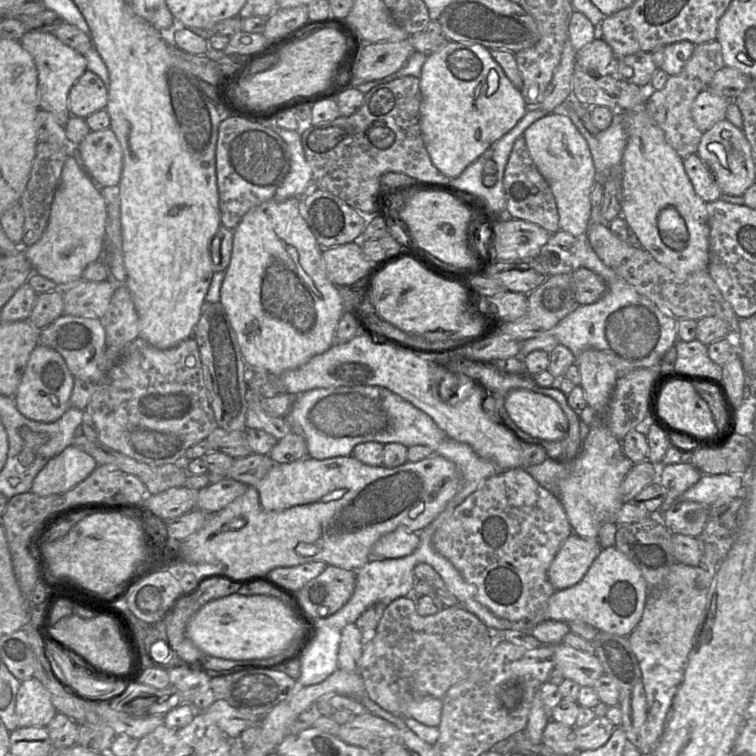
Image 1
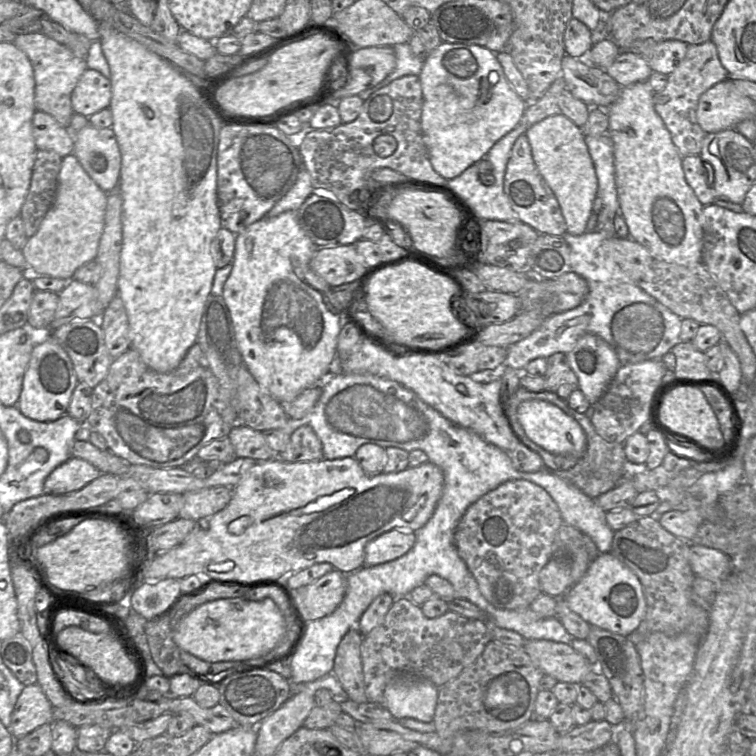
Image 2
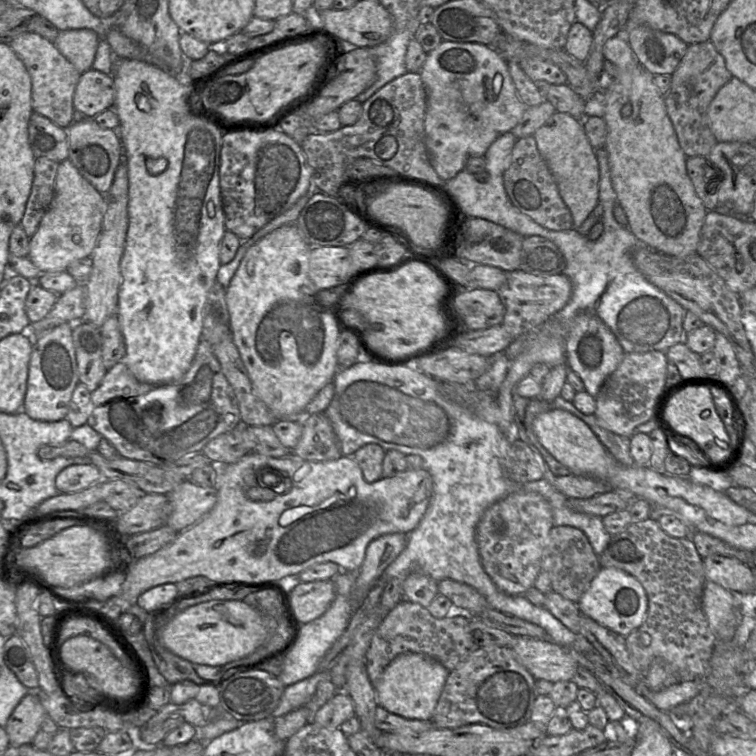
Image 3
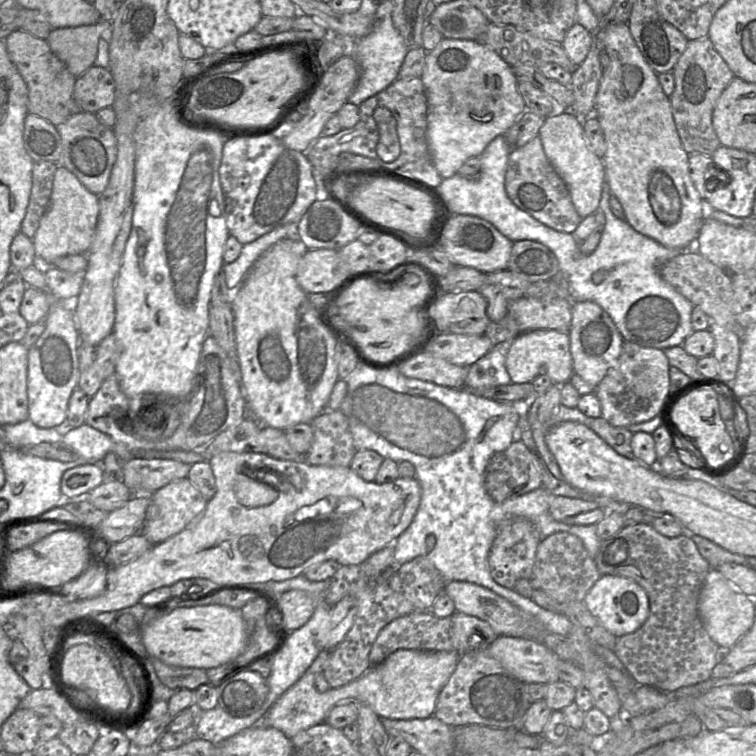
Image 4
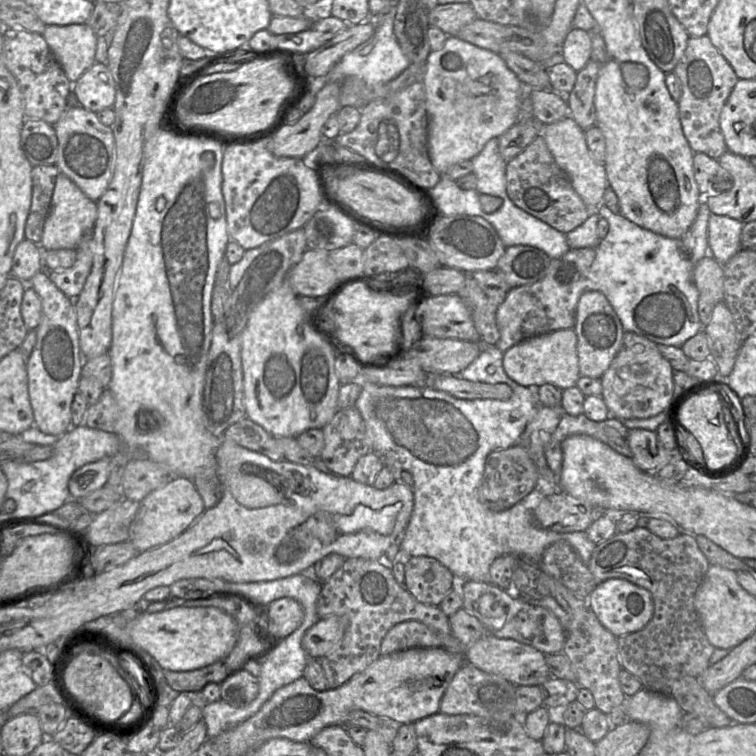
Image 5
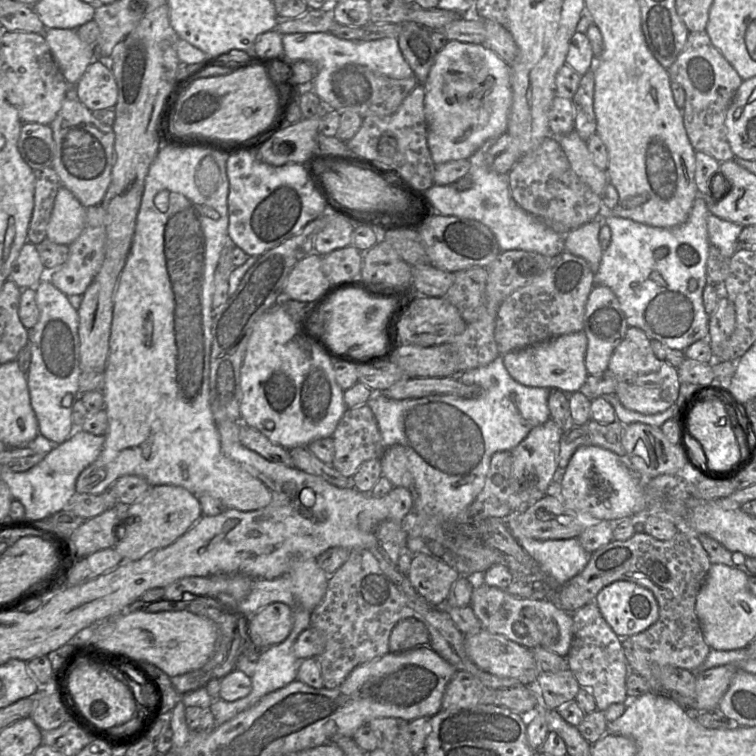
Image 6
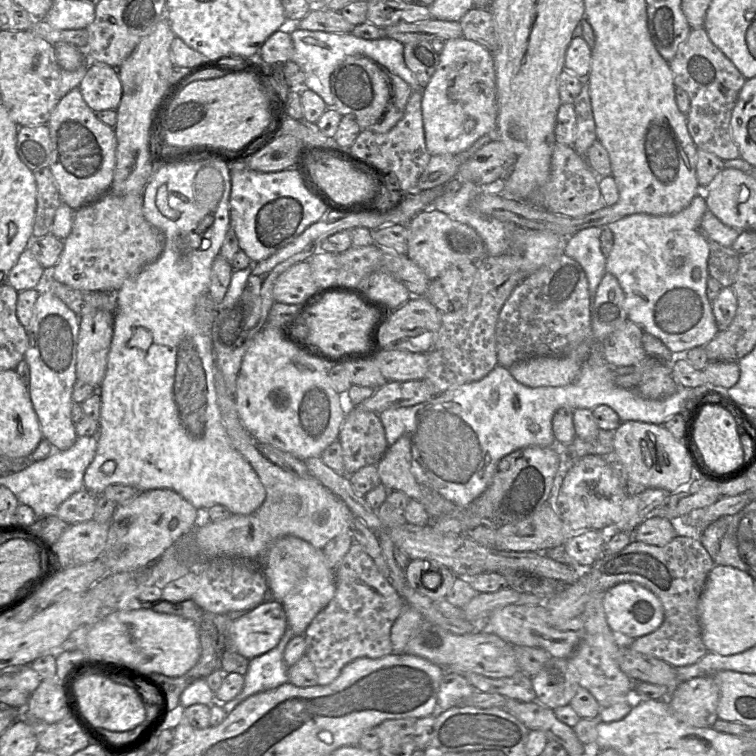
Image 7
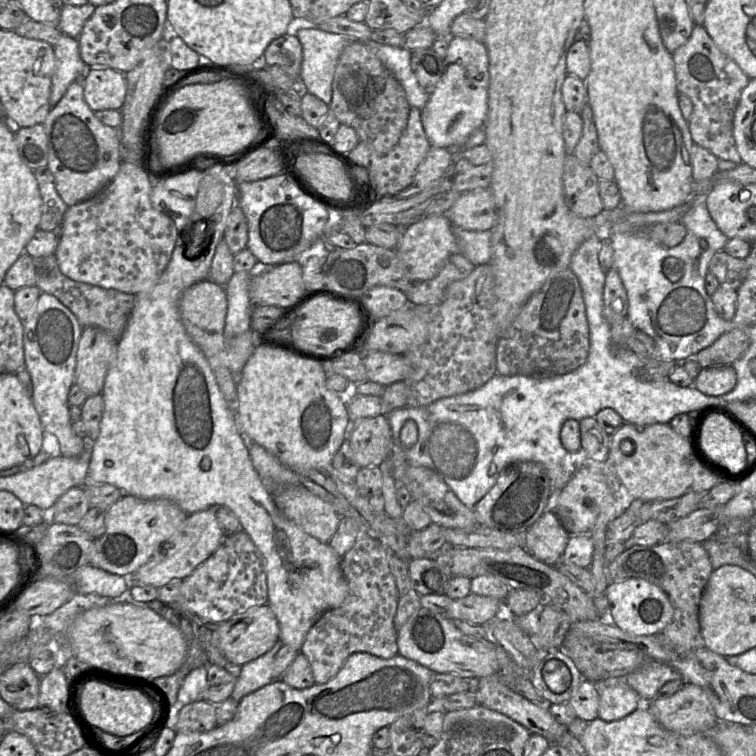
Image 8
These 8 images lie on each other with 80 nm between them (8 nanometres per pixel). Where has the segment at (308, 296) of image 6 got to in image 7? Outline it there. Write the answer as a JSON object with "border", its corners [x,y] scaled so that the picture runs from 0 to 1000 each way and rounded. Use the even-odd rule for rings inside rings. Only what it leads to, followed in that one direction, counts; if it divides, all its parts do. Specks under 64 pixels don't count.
{"border":[[[399,345],[366,368],[361,380],[361,394],[364,399],[397,403],[419,381],[410,348]]]}

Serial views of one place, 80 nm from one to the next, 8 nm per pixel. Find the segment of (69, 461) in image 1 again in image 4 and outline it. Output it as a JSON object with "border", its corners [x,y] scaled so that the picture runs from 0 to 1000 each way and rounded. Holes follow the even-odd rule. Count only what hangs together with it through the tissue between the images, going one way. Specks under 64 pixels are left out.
{"border":[[[116,612],[85,624],[79,648],[85,659],[97,659],[116,652],[140,635],[134,612]]]}

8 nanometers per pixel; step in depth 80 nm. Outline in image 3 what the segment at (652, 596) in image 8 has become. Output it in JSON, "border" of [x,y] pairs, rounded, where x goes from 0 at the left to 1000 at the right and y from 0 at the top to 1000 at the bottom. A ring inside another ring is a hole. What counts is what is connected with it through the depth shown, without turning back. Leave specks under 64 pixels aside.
{"border":[[[795,750],[778,779],[763,796],[769,812],[827,843],[852,823],[857,791],[848,771],[829,757],[812,750]]]}

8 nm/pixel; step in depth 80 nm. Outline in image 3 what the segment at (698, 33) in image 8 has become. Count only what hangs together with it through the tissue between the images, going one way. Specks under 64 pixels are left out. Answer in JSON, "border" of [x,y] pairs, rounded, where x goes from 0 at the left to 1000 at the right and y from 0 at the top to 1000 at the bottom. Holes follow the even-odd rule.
{"border":[[[939,53],[910,58],[906,73],[888,99],[886,119],[878,127],[882,151],[896,177],[898,192],[909,208],[937,208],[948,189],[938,168],[935,146],[951,118],[968,102],[956,74]]]}

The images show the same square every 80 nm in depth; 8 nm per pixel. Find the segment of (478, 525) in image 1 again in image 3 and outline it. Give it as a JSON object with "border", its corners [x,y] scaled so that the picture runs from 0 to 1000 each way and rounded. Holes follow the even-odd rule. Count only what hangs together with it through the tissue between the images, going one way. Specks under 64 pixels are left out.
{"border":[[[709,651],[676,652],[640,676],[628,710],[638,749],[661,782],[671,787],[692,787],[706,775],[730,697],[729,671]]]}

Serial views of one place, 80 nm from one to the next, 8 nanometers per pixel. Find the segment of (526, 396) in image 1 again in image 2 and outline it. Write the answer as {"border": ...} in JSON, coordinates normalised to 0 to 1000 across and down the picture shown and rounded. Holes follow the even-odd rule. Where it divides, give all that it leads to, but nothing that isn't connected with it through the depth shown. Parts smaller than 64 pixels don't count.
{"border":[[[689,530],[683,540],[683,553],[696,577],[728,599],[755,602],[766,607],[775,597],[776,581],[769,562],[757,550],[725,530]]]}

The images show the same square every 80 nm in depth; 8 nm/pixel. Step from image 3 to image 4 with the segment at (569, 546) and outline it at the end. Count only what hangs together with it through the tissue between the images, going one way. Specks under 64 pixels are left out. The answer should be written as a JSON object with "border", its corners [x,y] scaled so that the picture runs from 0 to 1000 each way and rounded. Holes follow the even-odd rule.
{"border":[[[739,702],[724,709],[713,718],[704,763],[712,769],[713,779],[739,798],[771,795],[794,762],[786,738],[779,734],[763,709]]]}

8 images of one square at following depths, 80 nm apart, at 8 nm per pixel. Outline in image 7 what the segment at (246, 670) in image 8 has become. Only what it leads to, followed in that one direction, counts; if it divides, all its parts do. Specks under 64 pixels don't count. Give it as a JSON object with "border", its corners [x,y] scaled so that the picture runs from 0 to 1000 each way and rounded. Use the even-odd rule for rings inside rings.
{"border":[[[381,827],[364,857],[331,873],[327,890],[323,893],[320,914],[308,926],[292,930],[300,946],[332,919],[364,911],[382,902],[382,882],[378,880],[374,866],[378,853],[389,841]]]}

